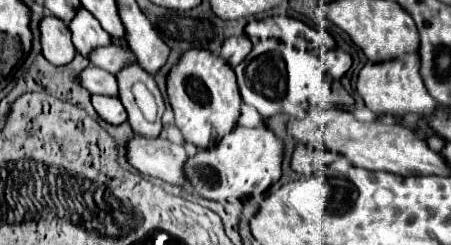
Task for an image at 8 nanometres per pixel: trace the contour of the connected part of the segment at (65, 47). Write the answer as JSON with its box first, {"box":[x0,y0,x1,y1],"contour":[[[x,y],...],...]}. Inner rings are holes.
{"box":[40,16,76,66],"contour":[[[46,16],[40,22],[40,32],[42,32],[42,54],[48,62],[56,66],[72,62],[72,58],[76,56],[76,48],[72,46],[72,34],[68,34],[68,26],[62,20]]]}

